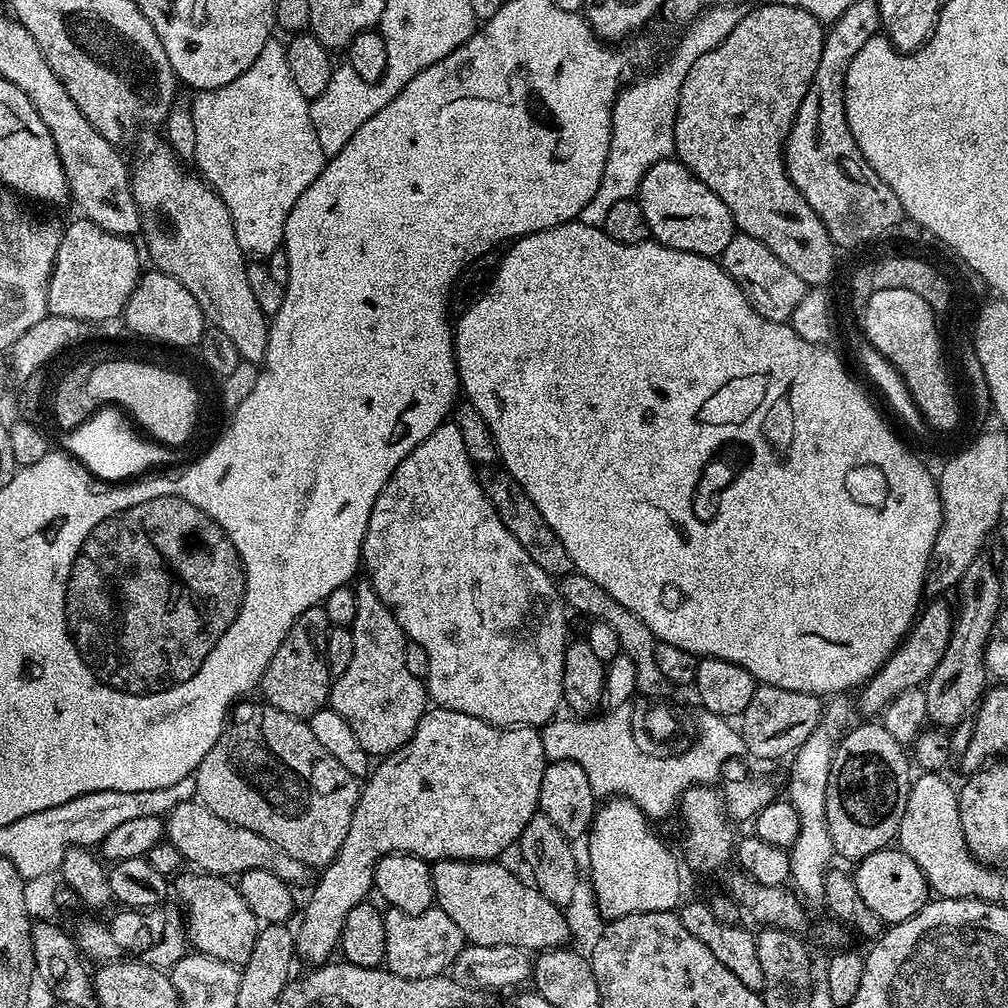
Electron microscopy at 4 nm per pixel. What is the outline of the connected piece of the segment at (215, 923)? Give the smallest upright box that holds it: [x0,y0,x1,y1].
[174,870,258,966]

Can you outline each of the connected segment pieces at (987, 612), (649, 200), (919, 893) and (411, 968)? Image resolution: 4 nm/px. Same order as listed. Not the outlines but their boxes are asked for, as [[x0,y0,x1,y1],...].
[[924,552,1004,730],[638,158,734,257],[854,846,930,925],[384,906,466,980]]

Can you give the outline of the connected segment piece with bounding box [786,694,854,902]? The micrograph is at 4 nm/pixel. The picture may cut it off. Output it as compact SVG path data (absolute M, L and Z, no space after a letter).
M837 694L824 704L824 713L820 715L820 725L816 727L814 734L810 734L810 738L806 738L806 742L802 742L802 746L795 752L794 759L791 761L791 763L793 762L792 769L788 772L786 799L794 806L794 810L798 810L798 822L800 823L798 838L793 842L790 849L790 870L792 871L790 884L805 901L823 901L824 879L834 860L830 830L826 826L826 782L830 782L830 770L832 769L832 759L836 753L836 747L840 744L840 739L843 738L849 725L853 723L854 704L851 699L849 701L848 699L847 695Z

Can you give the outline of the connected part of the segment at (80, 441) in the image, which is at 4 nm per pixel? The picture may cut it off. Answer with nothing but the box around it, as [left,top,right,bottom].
[63,406,184,482]

